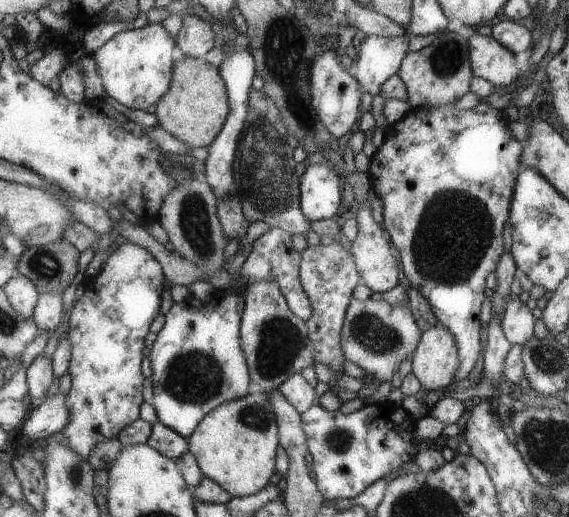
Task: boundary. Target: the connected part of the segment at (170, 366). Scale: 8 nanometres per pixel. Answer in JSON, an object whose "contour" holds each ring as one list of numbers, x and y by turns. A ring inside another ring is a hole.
{"contour":[[214,287,210,301,199,301,193,297,187,307,183,304,172,305,165,315,163,327,156,334,148,353,152,368,153,406,159,421,183,437,190,438,209,412,225,402,244,398,254,389,246,353,242,348,241,328,245,306,243,295,226,294,225,290]]}

